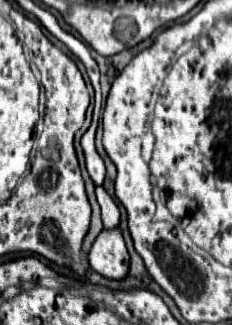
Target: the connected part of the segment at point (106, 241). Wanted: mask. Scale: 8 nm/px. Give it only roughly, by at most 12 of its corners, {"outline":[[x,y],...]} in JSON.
{"outline":[[102,230],[88,262],[106,278],[124,278],[128,250],[122,230]]}

